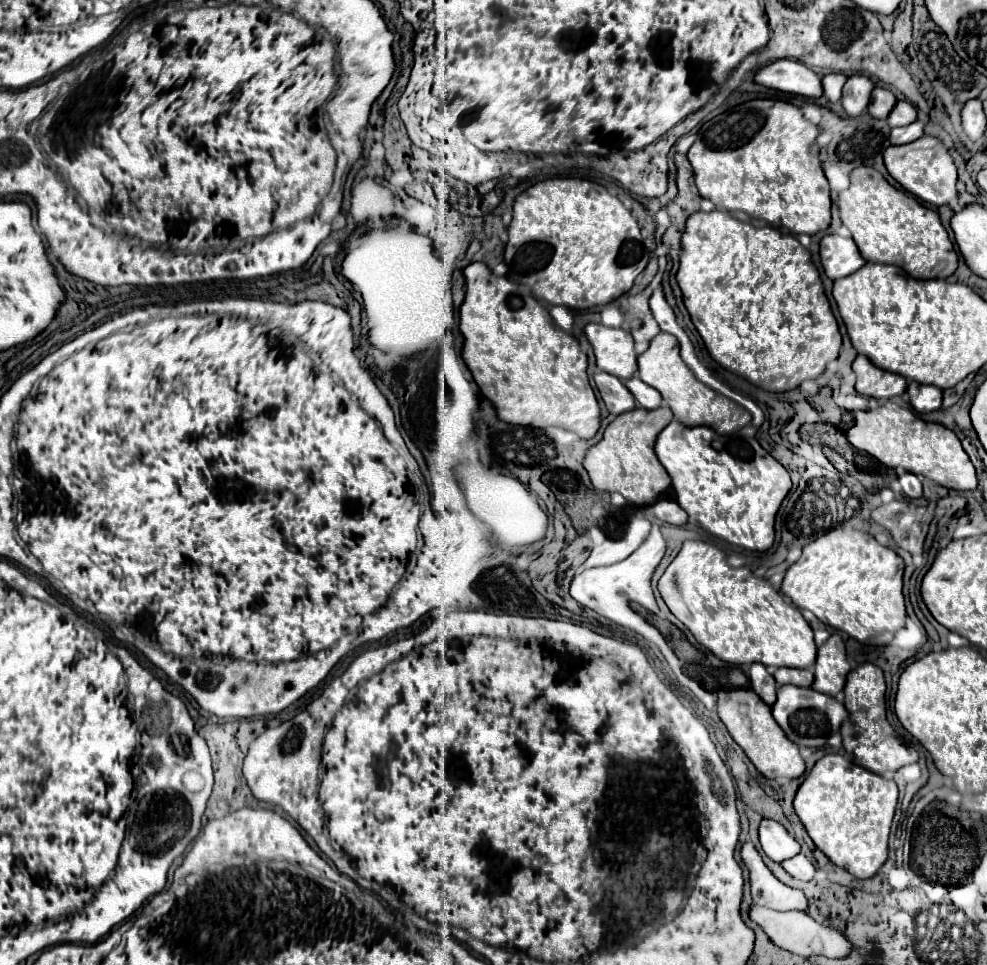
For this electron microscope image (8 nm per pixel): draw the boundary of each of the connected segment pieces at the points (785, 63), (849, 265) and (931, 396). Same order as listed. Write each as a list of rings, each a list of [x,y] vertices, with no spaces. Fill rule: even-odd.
[[[776,60],[758,70],[756,82],[774,90],[800,94],[806,98],[822,96],[822,78],[796,60]]]
[[[828,234],[820,240],[820,264],[830,280],[850,276],[858,268],[864,266],[864,258],[860,256],[852,238],[842,238],[838,234]]]
[[[910,382],[908,384],[908,394],[910,394],[910,406],[920,414],[934,412],[942,404],[942,390],[936,388],[936,386]]]

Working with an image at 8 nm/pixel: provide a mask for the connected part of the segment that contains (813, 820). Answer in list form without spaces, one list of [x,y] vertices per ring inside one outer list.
[[[826,754],[814,764],[812,772],[800,784],[794,798],[794,810],[802,820],[802,824],[806,826],[814,844],[836,866],[848,870],[856,878],[872,878],[888,858],[888,834],[896,810],[896,800],[898,800],[898,788],[894,780],[884,780],[882,776],[860,768],[858,764],[852,764],[840,754]]]

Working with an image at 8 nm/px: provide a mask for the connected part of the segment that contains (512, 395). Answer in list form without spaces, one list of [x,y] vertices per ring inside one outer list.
[[[472,262],[464,268],[466,296],[460,306],[460,332],[464,336],[462,360],[470,370],[480,392],[494,404],[500,420],[533,428],[562,428],[592,438],[600,428],[600,406],[586,376],[586,354],[578,340],[554,326],[548,308],[532,296],[518,294],[518,286],[508,278],[494,276],[484,262]]]

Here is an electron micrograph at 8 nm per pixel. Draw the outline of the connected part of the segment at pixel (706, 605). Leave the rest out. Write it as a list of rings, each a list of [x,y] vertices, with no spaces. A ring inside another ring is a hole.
[[[686,540],[668,564],[662,578],[658,580],[658,592],[670,612],[692,632],[692,636],[708,648],[714,656],[730,664],[768,664],[768,666],[792,666],[810,668],[816,660],[814,634],[808,622],[802,618],[794,604],[788,604],[784,596],[770,586],[766,578],[756,578],[748,568],[730,568],[722,550],[712,544]]]

